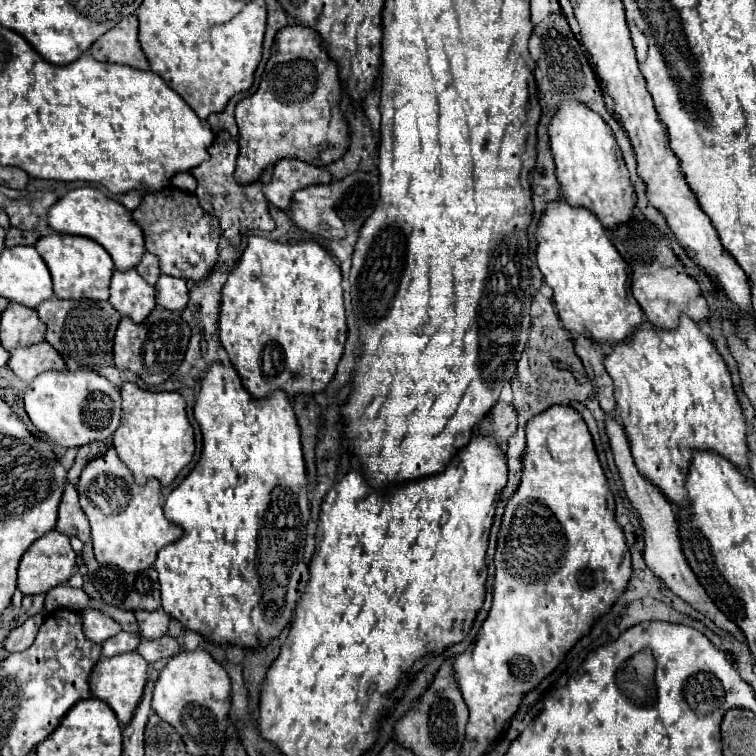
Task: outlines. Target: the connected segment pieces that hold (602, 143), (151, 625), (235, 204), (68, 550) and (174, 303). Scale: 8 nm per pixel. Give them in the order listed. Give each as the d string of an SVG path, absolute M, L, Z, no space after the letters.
M576 100L562 102L550 124L550 144L562 196L570 206L592 210L608 230L634 216L636 192L630 184L628 170L624 168L610 126L596 112Z
M134 610L140 632L144 634L144 638L152 640L152 638L160 638L166 634L168 630L168 622L170 616L164 610L154 610L154 612L146 612L146 610Z
M224 132L218 134L218 140L208 148L210 160L196 166L190 174L198 180L196 196L200 200L200 206L218 218L222 236L238 246L240 238L248 230L274 230L274 220L268 214L268 200L262 194L262 186L268 184L268 178L272 178L272 172L264 172L254 184L242 186L234 180L234 168L236 168L236 156L238 156L238 142L232 142Z
M52 530L46 536L38 538L28 552L22 556L20 560L20 568L18 568L18 590L22 594L46 594L50 588L60 586L62 582L68 582L68 578L78 570L76 566L76 554L70 546L70 538Z
M162 274L156 284L156 302L166 310L182 312L188 306L188 286L182 278Z

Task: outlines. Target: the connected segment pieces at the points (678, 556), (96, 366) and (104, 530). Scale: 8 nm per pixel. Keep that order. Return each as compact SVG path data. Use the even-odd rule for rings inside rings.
M606 418L606 432L610 436L610 446L612 446L612 452L614 452L614 460L616 460L616 466L620 470L620 476L622 476L622 482L624 482L624 490L626 490L626 496L630 498L632 506L638 510L640 514L640 520L642 520L642 526L644 526L644 540L646 540L646 548L644 548L644 560L648 564L648 568L652 568L652 572L656 572L658 578L664 580L664 584L676 594L680 596L682 600L686 600L692 608L696 608L698 612L702 612L706 618L710 618L718 628L730 632L730 634L736 634L738 632L738 626L734 622L730 622L718 608L716 604L710 600L710 596L704 592L704 588L700 588L700 582L696 580L696 574L688 568L688 562L684 560L684 552L680 548L680 536L678 536L678 524L676 524L676 514L674 514L674 508L672 504L662 496L662 492L650 484L644 476L640 476L636 464L634 464L634 458L632 458L632 452L630 452L630 444L628 444L628 438L622 430L622 424L612 418Z
M50 298L42 302L38 308L40 320L48 326L46 340L62 354L68 370L96 370L100 372L106 366L112 366L112 346L114 332L120 324L122 314L114 310L110 302L94 302L94 300L60 300Z
M114 448L84 466L78 482L80 508L90 520L94 556L98 562L114 564L124 572L146 570L154 564L160 548L182 536L182 528L164 516L160 488L158 480L148 480L148 484L138 486Z

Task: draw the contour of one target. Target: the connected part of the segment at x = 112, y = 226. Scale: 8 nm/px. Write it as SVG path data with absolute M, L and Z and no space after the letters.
M82 186L70 190L64 198L60 198L48 212L48 224L56 232L64 234L80 234L102 244L112 256L118 270L132 270L140 264L146 248L140 226L130 218L130 212L116 200L108 198L104 192L92 186Z

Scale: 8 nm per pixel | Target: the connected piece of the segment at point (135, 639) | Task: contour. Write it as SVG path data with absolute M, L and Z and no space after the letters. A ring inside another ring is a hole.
M120 632L102 644L102 656L118 656L124 652L132 652L132 650L136 650L138 642L140 642L138 634Z

